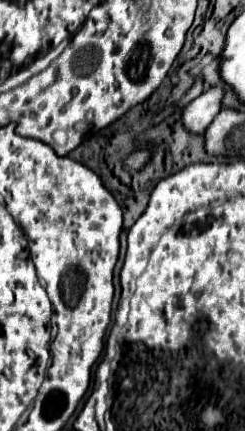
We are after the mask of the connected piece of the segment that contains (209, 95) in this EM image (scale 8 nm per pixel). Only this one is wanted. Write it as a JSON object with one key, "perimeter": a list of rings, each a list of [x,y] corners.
{"perimeter":[[[209,87],[205,93],[201,93],[195,101],[191,101],[183,109],[183,125],[189,131],[203,133],[215,119],[215,115],[221,111],[223,95],[225,91],[221,87]]]}

